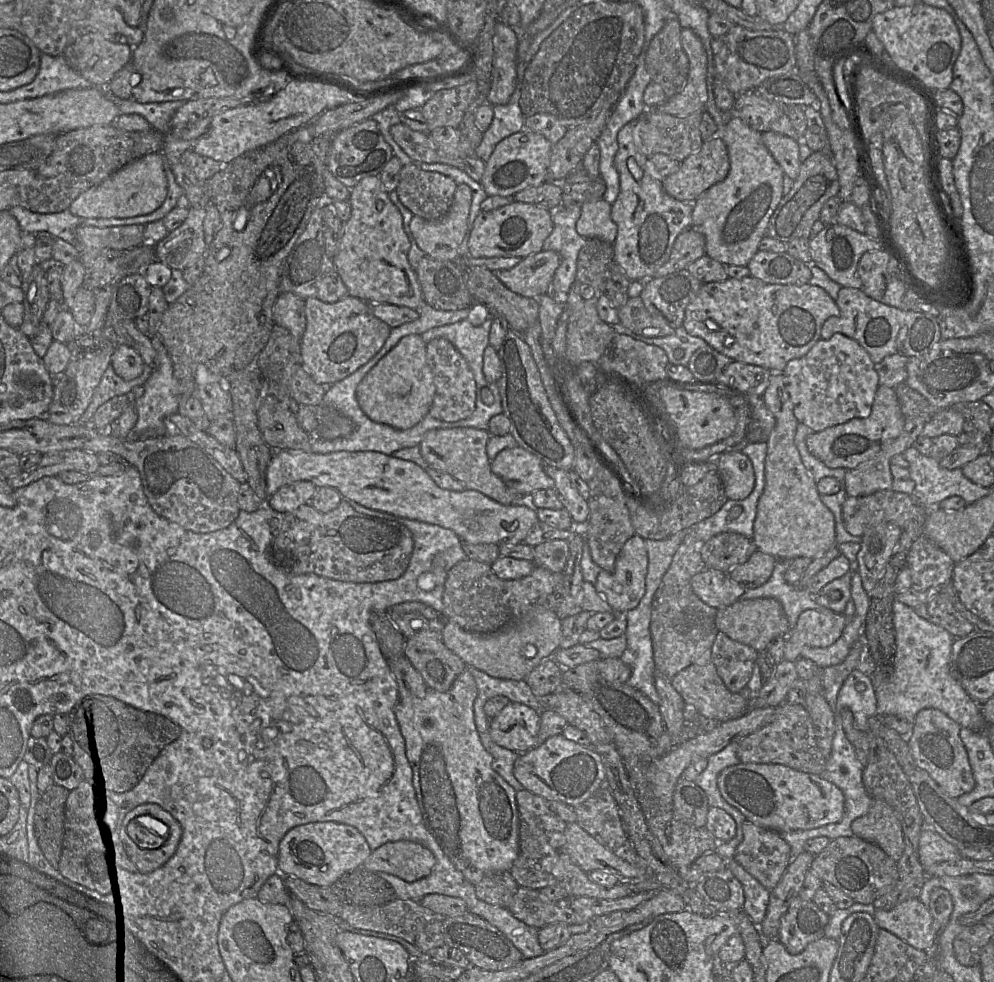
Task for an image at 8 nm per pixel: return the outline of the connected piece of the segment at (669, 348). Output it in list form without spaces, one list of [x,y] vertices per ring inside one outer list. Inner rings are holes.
[[[621,323],[613,325],[613,328],[616,334],[625,334],[633,339],[660,347],[666,352],[669,363],[673,365],[687,366],[693,353],[707,344],[703,339],[688,334],[683,326],[676,328],[672,335],[660,338],[648,338],[638,335]],[[677,348],[683,350],[683,357],[675,357],[674,351]]]

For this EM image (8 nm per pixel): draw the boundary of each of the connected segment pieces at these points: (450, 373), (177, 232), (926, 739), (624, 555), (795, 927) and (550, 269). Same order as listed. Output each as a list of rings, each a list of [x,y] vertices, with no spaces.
[[[434,338],[426,343],[426,357],[432,369],[436,388],[427,415],[446,422],[455,422],[470,417],[476,409],[478,389],[474,374],[466,359],[445,338]]]
[[[189,207],[184,222],[154,246],[156,259],[170,269],[183,270],[204,256],[207,248],[203,230],[205,215],[204,207]]]
[[[935,708],[921,710],[915,718],[908,745],[918,767],[926,770],[951,798],[971,792],[975,779],[967,750],[960,738],[962,727],[947,714]]]
[[[635,534],[624,544],[616,559],[613,570],[602,570],[594,586],[616,615],[624,615],[627,611],[636,608],[643,598],[646,592],[647,573],[648,552],[645,539]]]
[[[796,896],[781,918],[778,940],[790,954],[799,954],[810,943],[825,936],[828,922],[829,915],[813,901]]]
[[[541,250],[521,259],[510,269],[495,271],[499,280],[511,291],[528,298],[549,293],[560,256],[551,250]]]

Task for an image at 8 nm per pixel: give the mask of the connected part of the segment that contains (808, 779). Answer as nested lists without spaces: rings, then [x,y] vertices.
[[[739,763],[725,768],[718,776],[718,788],[722,797],[739,809],[752,823],[780,833],[792,830],[809,830],[838,823],[845,813],[843,792],[819,775],[805,773],[780,764]]]

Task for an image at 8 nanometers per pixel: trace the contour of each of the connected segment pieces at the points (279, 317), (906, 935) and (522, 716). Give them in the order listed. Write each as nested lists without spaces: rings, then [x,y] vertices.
[[[280,292],[273,308],[274,323],[285,327],[298,339],[306,327],[304,300],[293,292]]]
[[[919,898],[906,900],[890,910],[876,909],[874,921],[879,929],[896,935],[912,947],[931,952],[939,931],[937,924]]]
[[[509,702],[495,717],[490,718],[489,734],[499,746],[519,754],[537,746],[540,713],[518,703]]]

